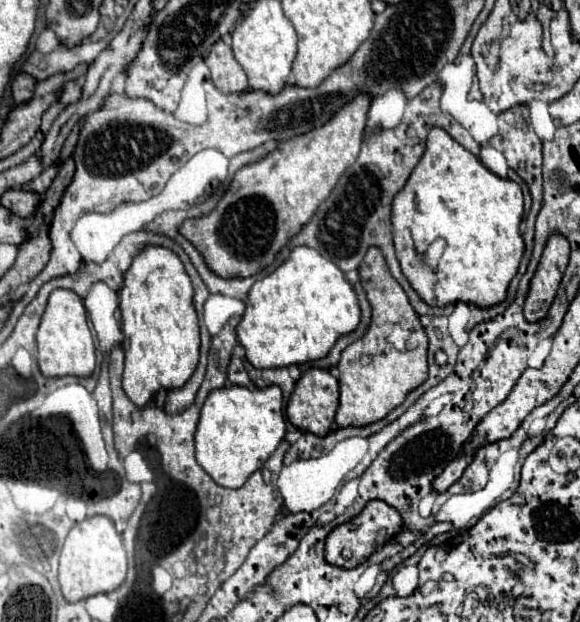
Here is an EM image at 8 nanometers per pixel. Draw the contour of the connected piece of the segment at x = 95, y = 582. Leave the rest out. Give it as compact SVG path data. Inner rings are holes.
M90 516L82 522L76 522L66 536L60 554L58 582L62 594L68 602L78 602L94 594L104 594L116 590L126 578L126 550L120 534L114 528L114 522L106 516Z

